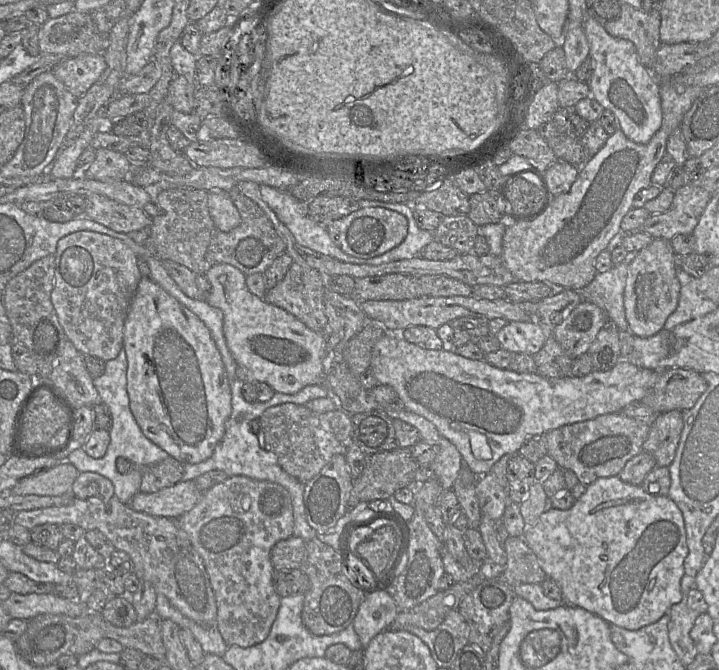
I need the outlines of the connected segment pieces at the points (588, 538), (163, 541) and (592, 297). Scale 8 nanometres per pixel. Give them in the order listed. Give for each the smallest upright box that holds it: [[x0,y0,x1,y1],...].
[[523,476,688,630],[12,496,217,626],[579,252,637,332]]

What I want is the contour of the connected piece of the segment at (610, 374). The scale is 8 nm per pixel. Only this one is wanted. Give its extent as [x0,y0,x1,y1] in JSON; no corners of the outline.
[370,332,660,476]

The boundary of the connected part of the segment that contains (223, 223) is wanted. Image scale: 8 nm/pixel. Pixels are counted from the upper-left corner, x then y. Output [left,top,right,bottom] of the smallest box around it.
[208,189,241,232]

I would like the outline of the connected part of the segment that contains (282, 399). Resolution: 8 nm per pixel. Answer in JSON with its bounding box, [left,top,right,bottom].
[181,379,329,542]

